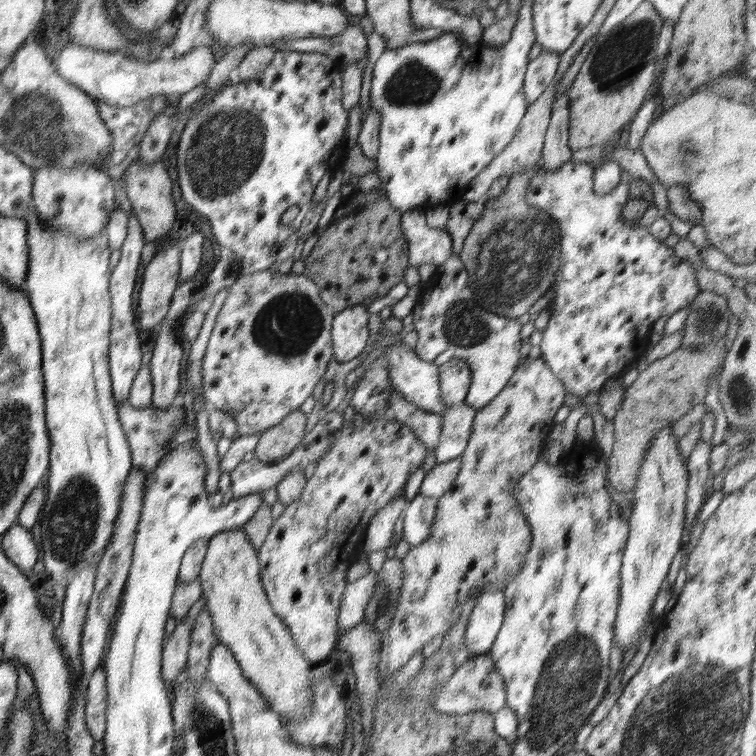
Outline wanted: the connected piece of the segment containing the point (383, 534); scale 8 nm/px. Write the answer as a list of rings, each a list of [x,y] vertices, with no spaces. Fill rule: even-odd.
[[[398,497],[397,499],[391,500],[390,503],[387,504],[386,507],[384,507],[381,511],[378,511],[373,517],[372,520],[368,523],[368,526],[366,527],[366,534],[365,534],[365,540],[364,540],[364,546],[363,549],[366,550],[368,554],[371,552],[376,552],[376,550],[384,550],[389,548],[390,551],[390,544],[394,537],[394,524],[396,520],[398,520],[398,516],[400,516],[400,512],[404,510],[404,507],[408,505],[408,502],[405,500],[404,497]]]

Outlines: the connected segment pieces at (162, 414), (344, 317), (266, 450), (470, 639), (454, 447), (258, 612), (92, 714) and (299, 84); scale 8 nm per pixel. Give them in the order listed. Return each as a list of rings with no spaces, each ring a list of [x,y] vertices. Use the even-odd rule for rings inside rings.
[[[127,401],[117,405],[117,414],[128,446],[131,449],[132,466],[134,468],[140,468],[145,476],[150,475],[158,467],[158,463],[167,455],[167,452],[169,452],[169,449],[166,447],[172,441],[172,437],[184,425],[186,408],[182,404],[176,404],[176,406],[170,406],[170,408],[164,411],[158,411],[158,409],[154,411],[150,408],[137,410]]]
[[[356,305],[345,307],[336,313],[331,326],[334,358],[339,363],[351,361],[360,355],[368,342],[367,307]]]
[[[300,410],[290,412],[280,424],[266,430],[252,455],[264,464],[281,462],[305,438],[307,417]]]
[[[490,591],[478,596],[465,630],[465,645],[470,654],[488,654],[505,615],[503,591]]]
[[[461,403],[446,408],[441,416],[442,431],[435,449],[437,465],[458,458],[465,451],[472,433],[476,410]]]
[[[240,527],[216,534],[208,540],[206,549],[197,578],[213,618],[217,641],[233,651],[244,678],[254,684],[282,722],[289,716],[298,717],[299,722],[311,702],[310,672],[316,664],[304,658],[292,633],[270,606],[261,581],[257,550]]]
[[[102,667],[93,671],[87,680],[85,721],[91,738],[102,740],[106,730],[107,688],[106,673]]]
[[[278,51],[274,54],[274,58],[270,60],[266,68],[259,72],[255,77],[249,78],[247,81],[239,81],[236,84],[226,84],[213,97],[194,114],[185,125],[180,136],[177,148],[176,168],[178,171],[178,180],[181,188],[182,198],[188,203],[193,210],[204,216],[210,226],[212,226],[212,234],[216,238],[220,246],[230,248],[232,253],[236,253],[236,260],[239,260],[239,276],[260,272],[270,268],[276,260],[278,249],[282,242],[295,231],[298,231],[300,223],[304,216],[311,208],[311,202],[318,196],[316,194],[316,185],[326,172],[328,174],[336,174],[336,172],[344,171],[344,163],[348,154],[348,146],[342,141],[344,140],[344,130],[348,122],[350,110],[344,110],[342,106],[342,87],[343,76],[341,73],[341,61],[332,57],[322,55],[318,52],[302,53],[293,51]],[[290,207],[300,207],[300,212],[289,224],[282,224],[280,218]]]

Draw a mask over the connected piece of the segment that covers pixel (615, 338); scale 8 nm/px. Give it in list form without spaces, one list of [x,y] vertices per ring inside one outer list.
[[[572,159],[554,170],[540,166],[526,193],[526,204],[553,216],[561,236],[560,266],[552,284],[556,297],[549,304],[551,317],[542,331],[541,357],[565,386],[566,392],[577,397],[600,391],[608,378],[629,370],[647,354],[653,322],[687,308],[701,291],[694,270],[675,256],[673,248],[653,237],[648,227],[639,226],[639,219],[627,222],[621,217],[630,200],[628,182],[631,177],[625,176],[612,192],[598,196],[593,191],[595,169],[586,161]]]

